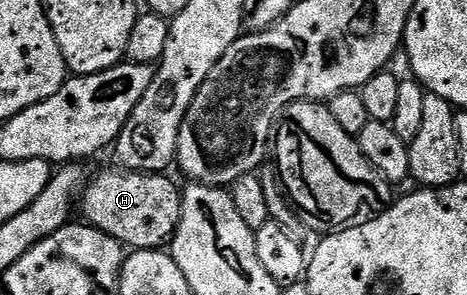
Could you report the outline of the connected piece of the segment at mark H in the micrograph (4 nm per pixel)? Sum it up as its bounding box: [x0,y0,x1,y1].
[79,168,182,251]

